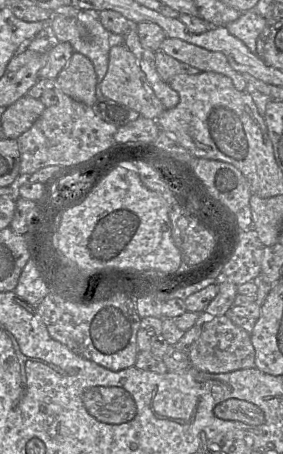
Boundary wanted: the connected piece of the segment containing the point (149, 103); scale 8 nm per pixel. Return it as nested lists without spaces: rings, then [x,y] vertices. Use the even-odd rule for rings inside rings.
[[[124,44],[111,47],[108,70],[101,82],[103,96],[138,112],[140,116],[156,120],[166,110],[149,85],[135,55]]]

